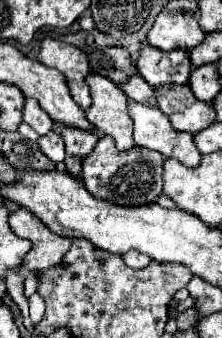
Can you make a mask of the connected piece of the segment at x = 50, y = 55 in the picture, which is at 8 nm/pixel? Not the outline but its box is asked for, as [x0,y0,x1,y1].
[38,37,92,111]

